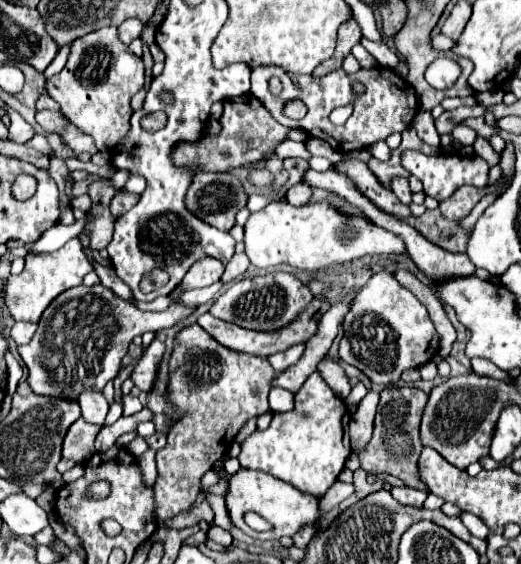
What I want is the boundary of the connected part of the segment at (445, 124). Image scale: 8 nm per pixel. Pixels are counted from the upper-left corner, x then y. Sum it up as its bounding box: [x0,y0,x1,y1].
[434,106,484,134]

